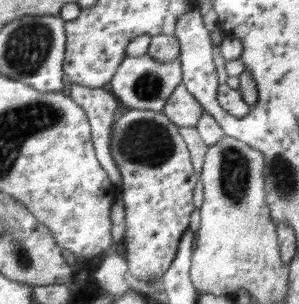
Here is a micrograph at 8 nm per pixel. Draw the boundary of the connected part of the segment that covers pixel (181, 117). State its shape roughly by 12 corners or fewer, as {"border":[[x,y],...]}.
{"border":[[179,83],[162,113],[179,127],[194,127],[204,110]]}

